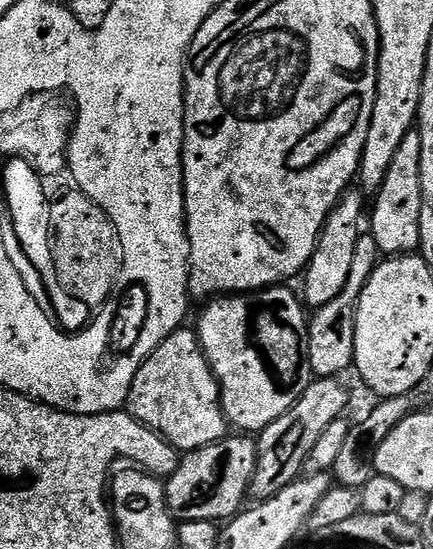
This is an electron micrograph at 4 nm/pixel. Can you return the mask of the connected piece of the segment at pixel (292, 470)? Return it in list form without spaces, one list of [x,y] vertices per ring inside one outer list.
[[[313,378],[312,384],[298,397],[298,401],[278,421],[274,421],[267,429],[259,432],[256,445],[256,472],[252,478],[251,498],[263,501],[274,497],[286,485],[301,478],[310,453],[314,449],[318,437],[330,426],[330,421],[341,418],[348,407],[348,391],[340,384],[339,378]]]

